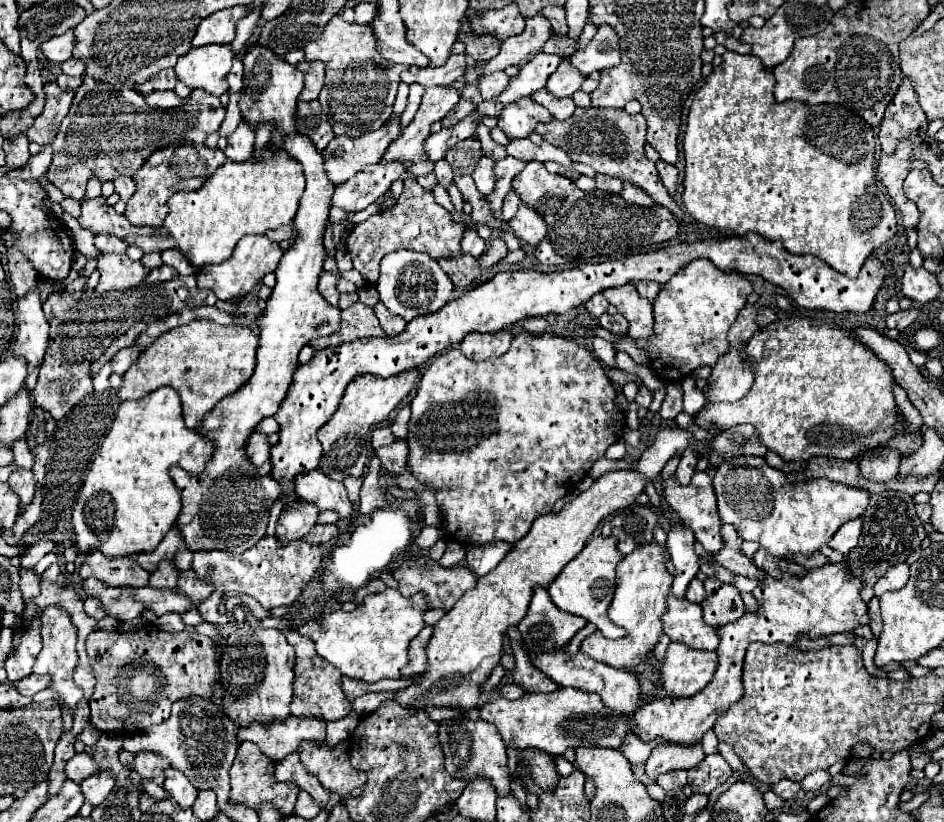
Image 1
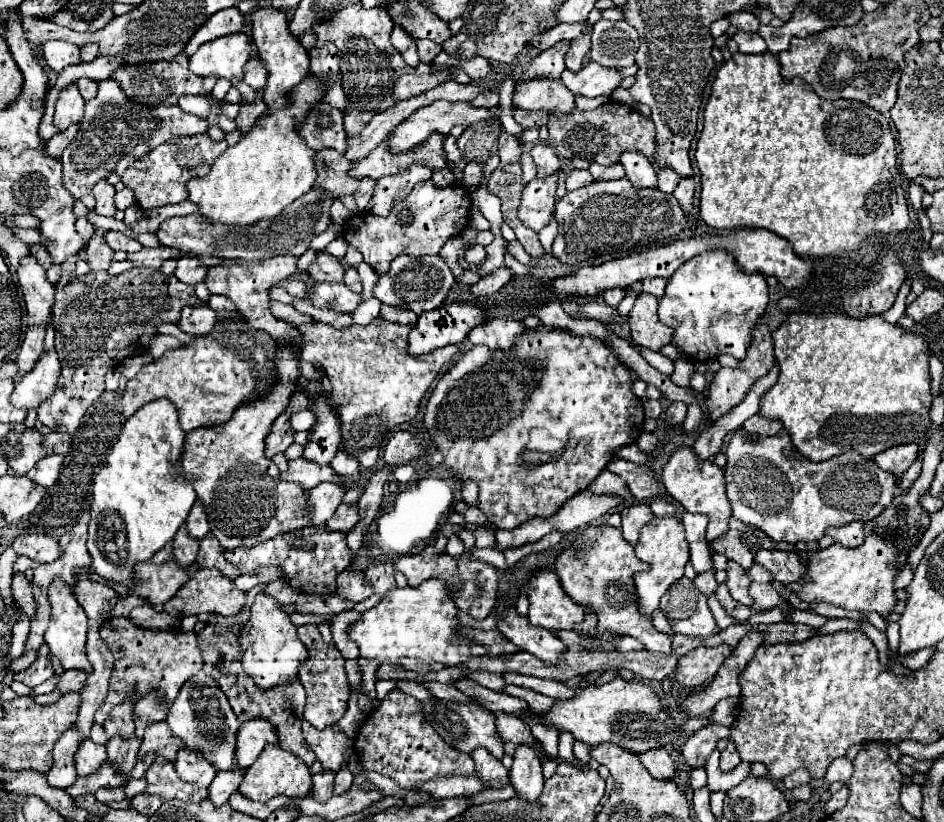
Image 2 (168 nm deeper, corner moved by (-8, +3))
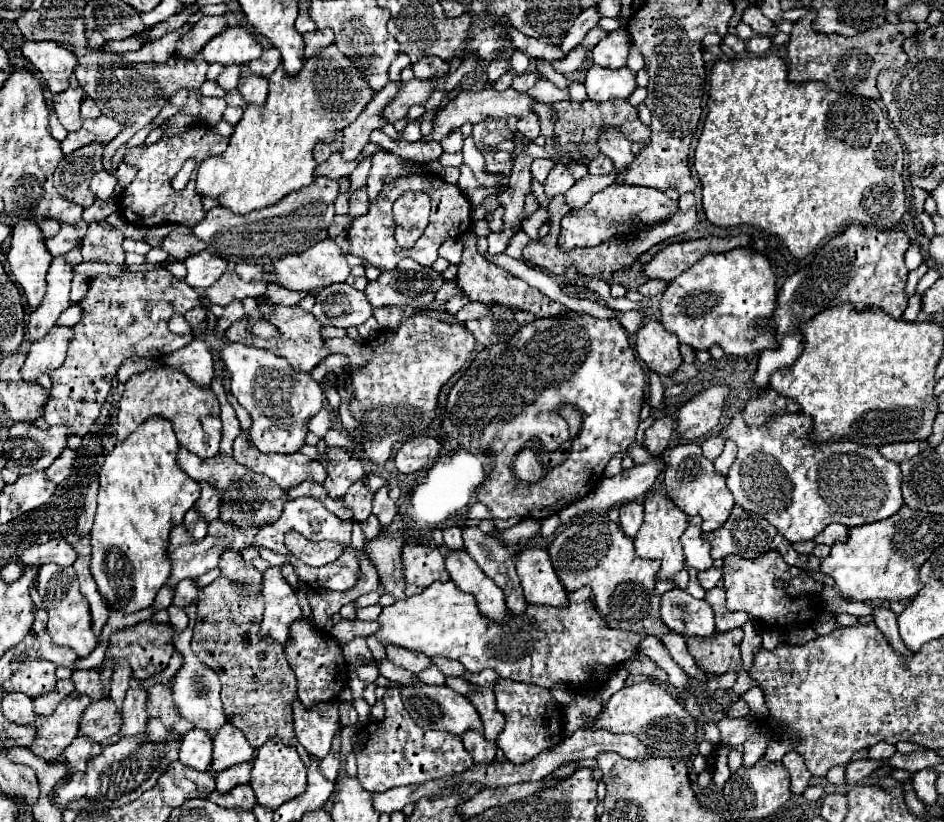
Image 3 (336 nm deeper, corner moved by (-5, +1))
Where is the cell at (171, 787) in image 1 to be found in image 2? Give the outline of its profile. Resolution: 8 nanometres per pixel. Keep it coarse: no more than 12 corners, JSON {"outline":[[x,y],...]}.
{"outline":[[182,747],[174,761],[184,781],[208,787],[218,773],[196,749]]}

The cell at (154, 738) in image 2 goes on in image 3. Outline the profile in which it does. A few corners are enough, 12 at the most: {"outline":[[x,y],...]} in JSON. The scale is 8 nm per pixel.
{"outline":[[171,683],[147,693],[147,717],[185,735],[193,725],[179,719]]}

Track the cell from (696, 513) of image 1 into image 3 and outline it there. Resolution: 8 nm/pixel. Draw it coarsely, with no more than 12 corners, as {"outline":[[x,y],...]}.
{"outline":[[697,443],[669,447],[665,493],[711,533],[735,501]]}

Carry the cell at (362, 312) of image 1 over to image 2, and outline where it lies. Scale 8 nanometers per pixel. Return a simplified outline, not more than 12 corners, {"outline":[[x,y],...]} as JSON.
{"outline":[[414,325],[296,327],[332,379],[342,447],[376,465],[460,353],[408,355]]}

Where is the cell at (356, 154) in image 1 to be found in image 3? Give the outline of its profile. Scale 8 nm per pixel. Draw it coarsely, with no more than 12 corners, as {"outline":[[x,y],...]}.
{"outline":[[463,89],[431,119],[423,141],[441,141],[463,123],[531,113],[529,93]]}

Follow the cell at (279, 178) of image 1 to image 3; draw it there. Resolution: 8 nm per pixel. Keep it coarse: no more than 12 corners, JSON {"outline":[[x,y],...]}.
{"outline":[[329,45],[277,67],[195,189],[235,215],[313,183],[373,99]]}

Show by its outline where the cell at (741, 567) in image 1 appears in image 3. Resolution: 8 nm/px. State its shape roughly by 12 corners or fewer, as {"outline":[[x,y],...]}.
{"outline":[[733,507],[705,539],[711,557],[755,559],[773,549],[777,529]]}

